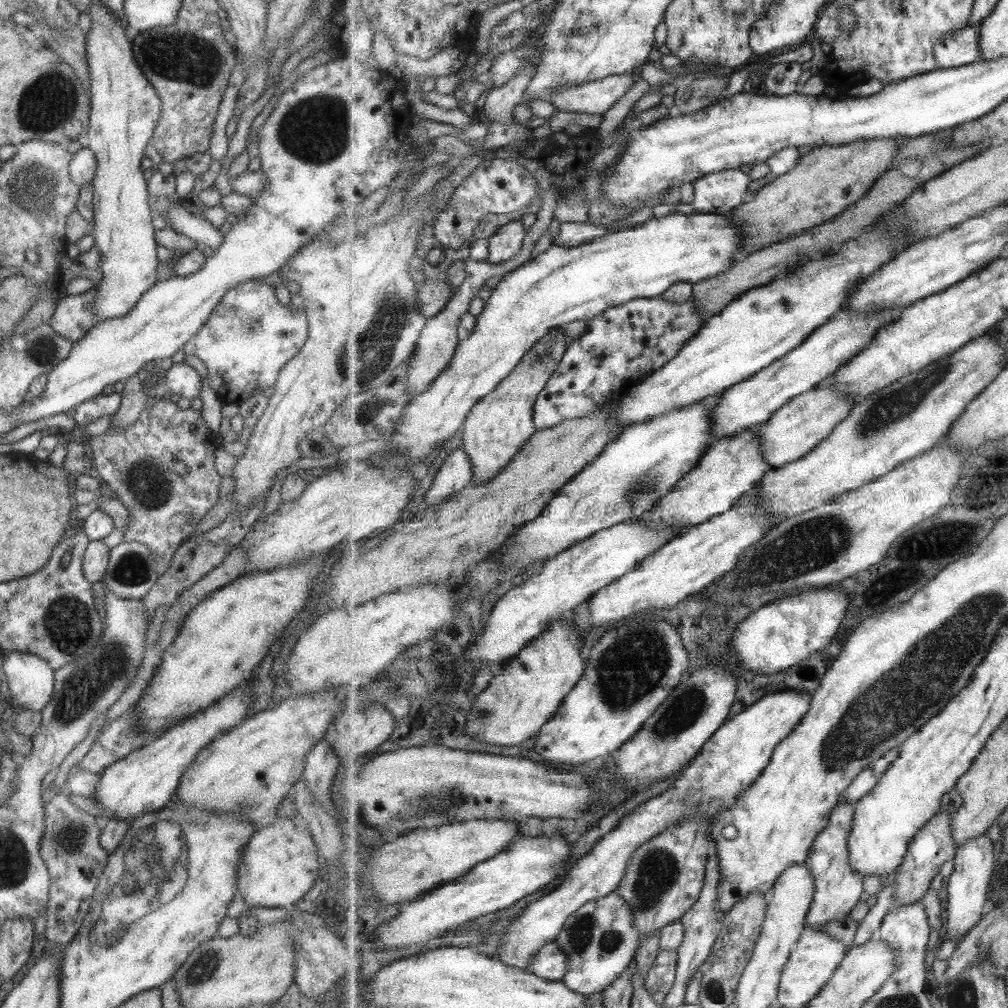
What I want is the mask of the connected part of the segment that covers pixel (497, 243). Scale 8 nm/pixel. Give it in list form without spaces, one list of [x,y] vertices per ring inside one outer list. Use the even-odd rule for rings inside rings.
[[[521,220],[501,226],[489,239],[490,253],[488,261],[491,264],[501,264],[515,258],[523,248],[527,229],[523,228]]]

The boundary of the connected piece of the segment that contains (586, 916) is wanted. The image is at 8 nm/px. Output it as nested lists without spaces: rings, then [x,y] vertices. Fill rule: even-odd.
[[[616,892],[579,909],[569,918],[556,943],[561,946],[563,954],[570,958],[570,970],[563,982],[571,990],[585,995],[605,992],[631,967],[640,948],[639,930],[635,928],[631,906]]]

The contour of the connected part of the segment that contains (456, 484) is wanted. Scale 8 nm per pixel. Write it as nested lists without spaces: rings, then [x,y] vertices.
[[[462,447],[449,454],[439,468],[424,502],[427,507],[449,502],[453,494],[469,488],[473,482],[474,467]]]

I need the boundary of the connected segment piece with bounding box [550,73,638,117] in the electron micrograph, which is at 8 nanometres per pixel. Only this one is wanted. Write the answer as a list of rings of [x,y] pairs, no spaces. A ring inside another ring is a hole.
[[[630,73],[609,75],[583,86],[557,87],[550,102],[559,111],[586,113],[600,117],[637,81]]]

